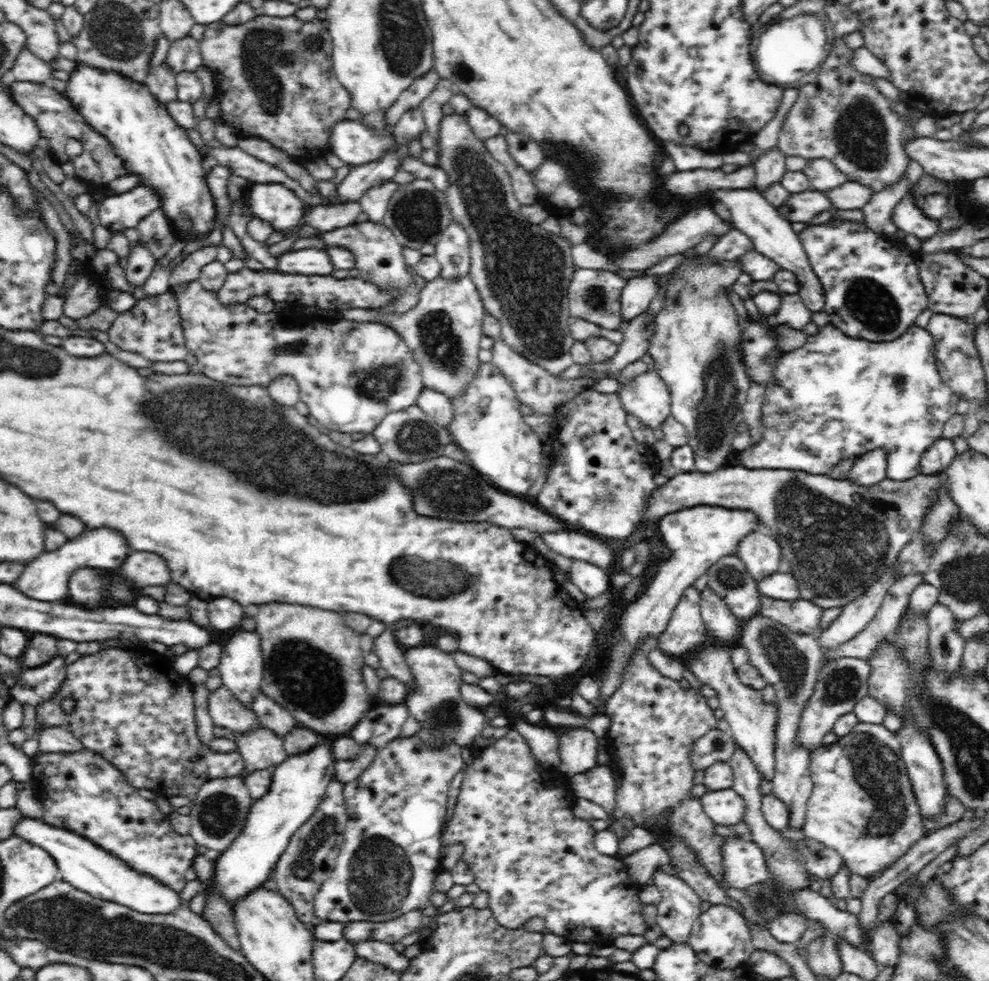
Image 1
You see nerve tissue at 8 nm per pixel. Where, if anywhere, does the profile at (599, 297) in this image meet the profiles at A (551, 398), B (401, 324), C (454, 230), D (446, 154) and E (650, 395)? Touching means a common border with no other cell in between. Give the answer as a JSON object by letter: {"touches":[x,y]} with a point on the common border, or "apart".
{"A":"apart","B":"apart","C":"apart","D":{"touches":[566,292]},"E":"apart"}

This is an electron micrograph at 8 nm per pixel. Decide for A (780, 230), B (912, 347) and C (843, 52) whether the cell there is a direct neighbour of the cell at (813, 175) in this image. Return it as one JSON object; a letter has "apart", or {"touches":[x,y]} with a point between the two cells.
{"A":"apart","B":"apart","C":{"touches":[832,162]}}

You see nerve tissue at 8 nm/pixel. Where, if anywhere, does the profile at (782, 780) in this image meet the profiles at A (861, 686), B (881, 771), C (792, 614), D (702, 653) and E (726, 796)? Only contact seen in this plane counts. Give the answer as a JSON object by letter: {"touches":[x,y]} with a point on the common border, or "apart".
{"A":{"touches":[801,712]},"B":{"touches":[810,789]},"C":{"touches":[785,625]},"D":{"touches":[774,740]},"E":"apart"}

